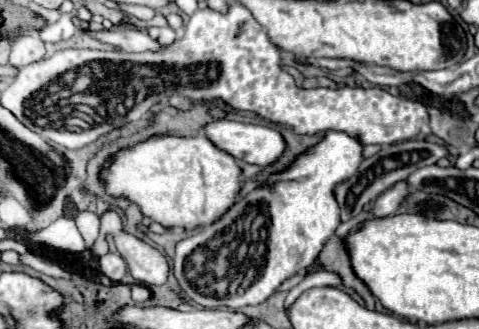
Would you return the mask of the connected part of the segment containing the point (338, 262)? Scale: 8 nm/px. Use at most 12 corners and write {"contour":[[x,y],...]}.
{"contour":[[331,236],[313,266],[339,274],[343,286],[365,300],[369,310],[375,298],[353,274],[339,236]]}

